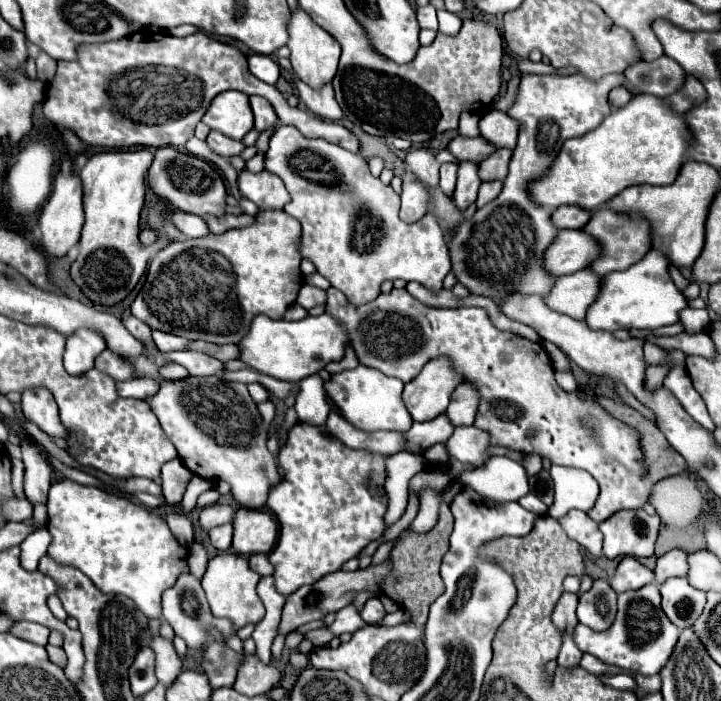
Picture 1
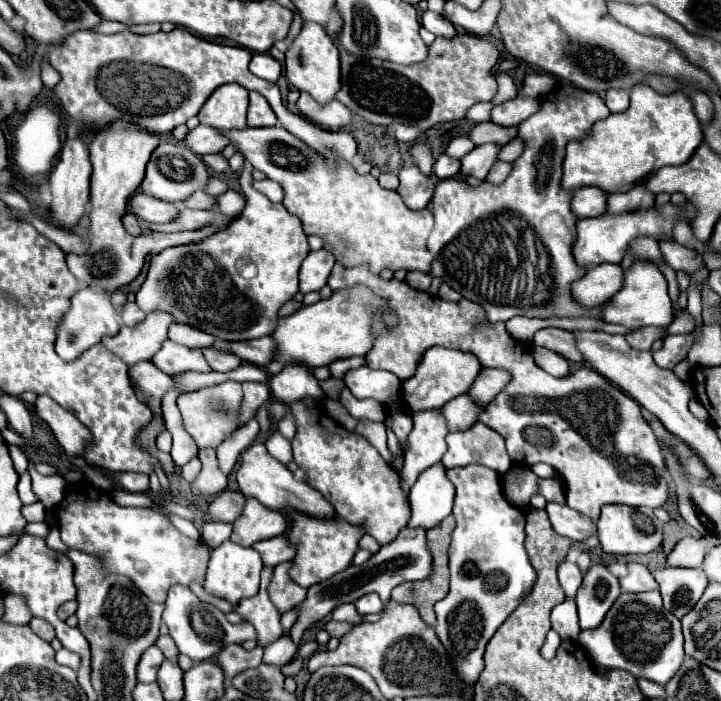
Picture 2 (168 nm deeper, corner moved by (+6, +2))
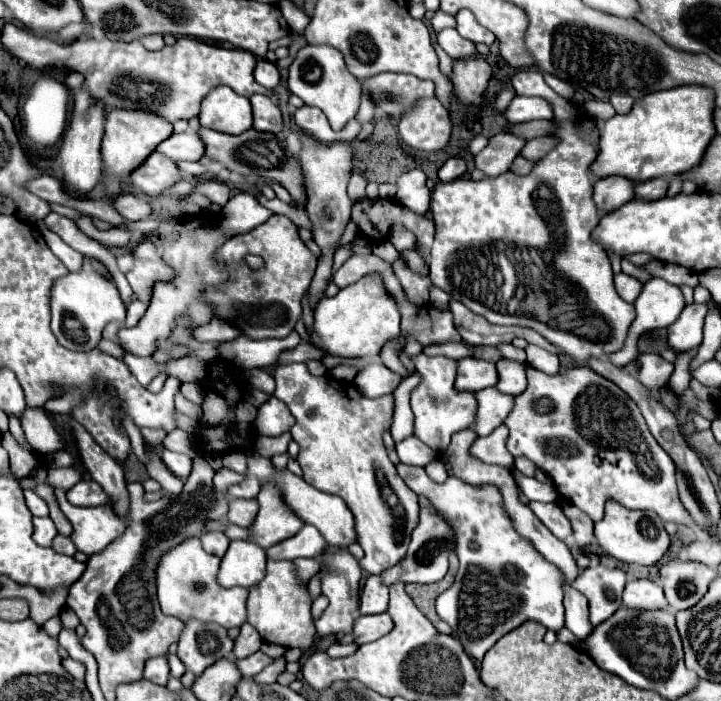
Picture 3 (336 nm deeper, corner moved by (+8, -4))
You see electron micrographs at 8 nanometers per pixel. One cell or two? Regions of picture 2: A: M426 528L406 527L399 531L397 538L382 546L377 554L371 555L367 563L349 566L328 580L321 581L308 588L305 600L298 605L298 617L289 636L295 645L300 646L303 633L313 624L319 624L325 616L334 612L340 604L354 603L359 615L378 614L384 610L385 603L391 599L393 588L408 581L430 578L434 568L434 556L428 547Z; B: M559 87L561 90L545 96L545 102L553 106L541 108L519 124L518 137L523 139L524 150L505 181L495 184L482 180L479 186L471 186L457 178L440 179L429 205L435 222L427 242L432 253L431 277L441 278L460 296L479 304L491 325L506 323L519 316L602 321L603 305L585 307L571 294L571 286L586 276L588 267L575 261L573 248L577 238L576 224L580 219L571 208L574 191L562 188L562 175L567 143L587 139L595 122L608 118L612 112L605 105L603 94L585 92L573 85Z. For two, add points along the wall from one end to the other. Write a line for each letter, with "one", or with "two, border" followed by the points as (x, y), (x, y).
A: two, border (353, 602), (365, 593), (374, 591), (384, 603)
B: one

